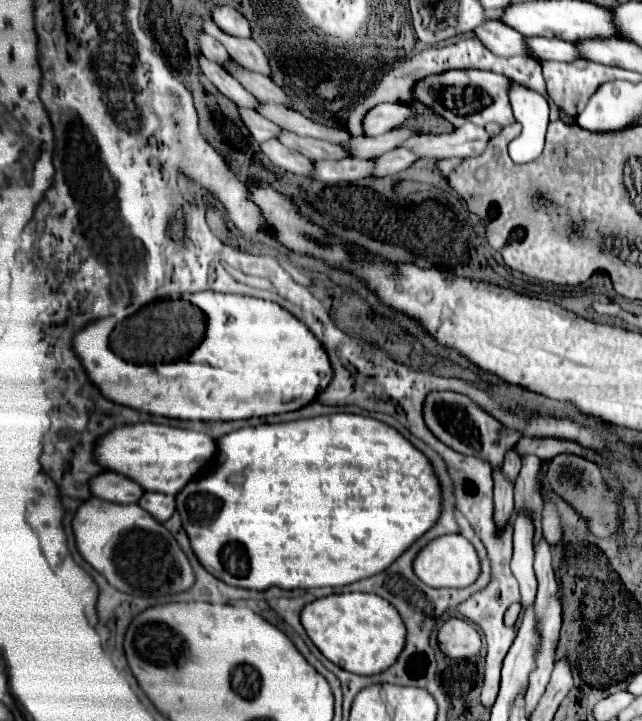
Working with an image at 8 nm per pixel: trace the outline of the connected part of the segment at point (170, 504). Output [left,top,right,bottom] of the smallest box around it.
[139,492,175,522]

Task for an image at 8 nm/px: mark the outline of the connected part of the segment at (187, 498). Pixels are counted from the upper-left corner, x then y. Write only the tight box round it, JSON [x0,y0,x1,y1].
[177,414,443,590]

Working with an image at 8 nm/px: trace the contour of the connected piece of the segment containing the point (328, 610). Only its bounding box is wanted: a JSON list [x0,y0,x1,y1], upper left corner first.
[301,592,407,676]

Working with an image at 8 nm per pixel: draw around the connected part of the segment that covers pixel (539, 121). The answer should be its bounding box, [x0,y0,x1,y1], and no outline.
[509,86,549,162]

